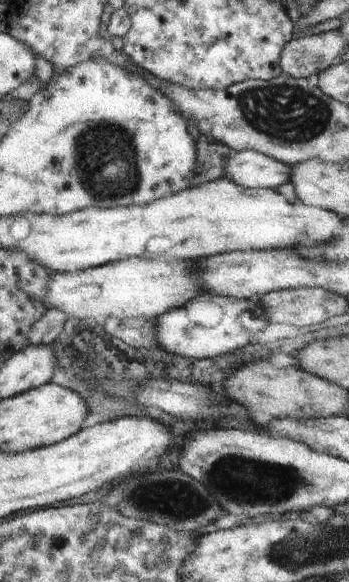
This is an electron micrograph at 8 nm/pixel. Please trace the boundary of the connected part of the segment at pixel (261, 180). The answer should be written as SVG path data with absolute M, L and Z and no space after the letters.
M253 150L232 151L224 163L225 177L246 188L279 187L289 182L290 167Z

